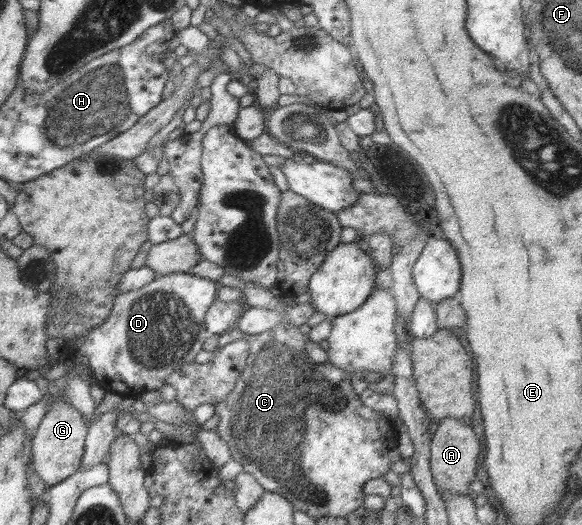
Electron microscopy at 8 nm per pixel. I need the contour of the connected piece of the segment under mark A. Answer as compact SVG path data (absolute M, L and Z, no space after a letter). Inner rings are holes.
M455 417L441 419L439 426L431 438L431 473L439 491L464 494L471 492L470 483L476 477L476 467L482 455L482 443L478 440L472 426Z

